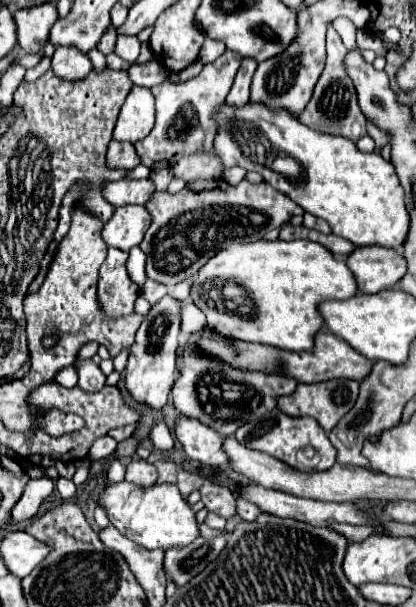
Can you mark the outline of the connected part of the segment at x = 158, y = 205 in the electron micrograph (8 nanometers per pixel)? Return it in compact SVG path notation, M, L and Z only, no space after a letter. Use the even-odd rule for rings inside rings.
M216 179L210 185L192 181L176 195L156 191L144 207L152 215L152 225L140 243L140 249L146 253L146 275L168 287L190 279L214 253L226 249L230 243L258 241L268 229L282 227L282 223L288 223L294 215L304 215L292 199L278 193L268 183L252 185L240 181L232 187L224 179ZM164 263L168 271L160 267Z

